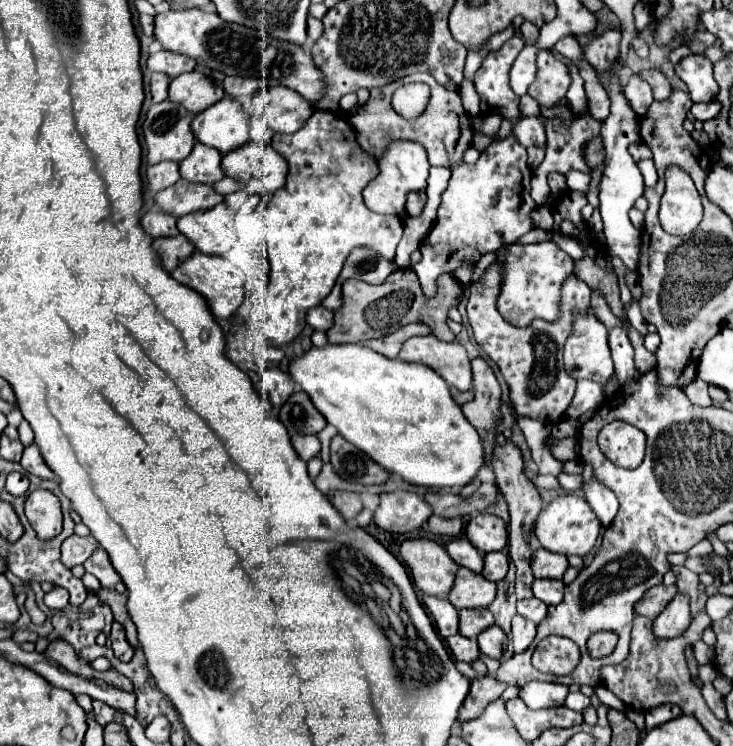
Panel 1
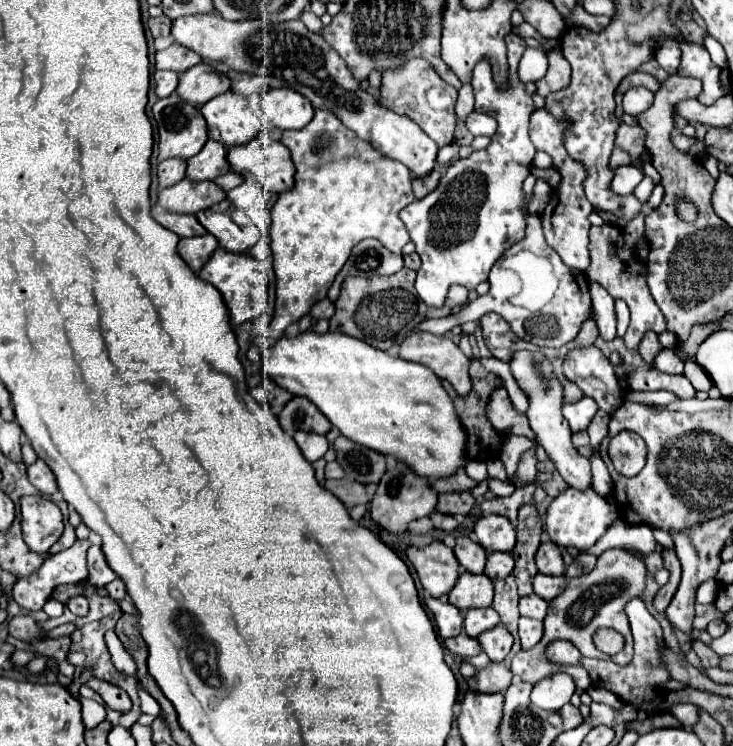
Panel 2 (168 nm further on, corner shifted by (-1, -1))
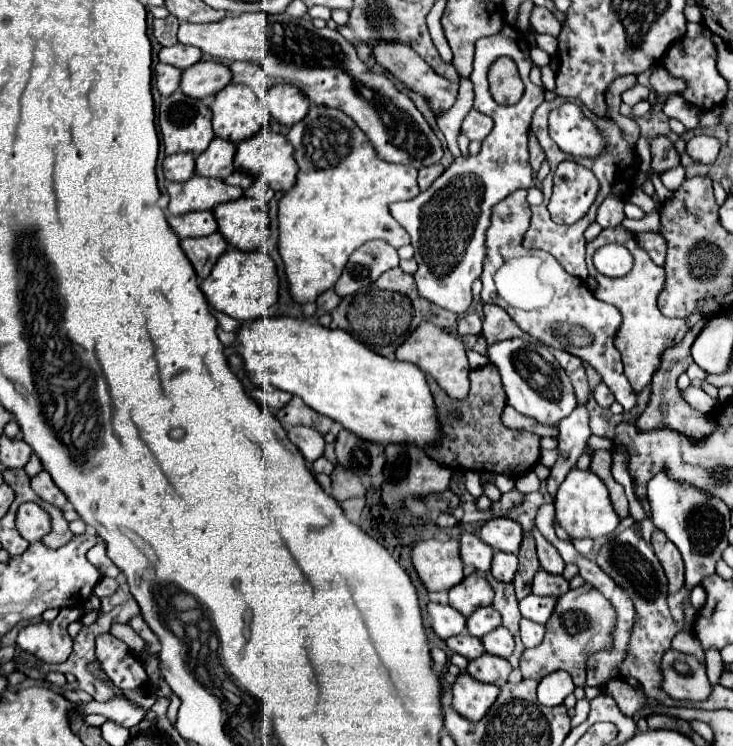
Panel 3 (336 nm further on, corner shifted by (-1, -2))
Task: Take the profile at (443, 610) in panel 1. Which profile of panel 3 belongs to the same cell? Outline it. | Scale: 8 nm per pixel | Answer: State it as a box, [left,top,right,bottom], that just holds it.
[427,602,465,640]

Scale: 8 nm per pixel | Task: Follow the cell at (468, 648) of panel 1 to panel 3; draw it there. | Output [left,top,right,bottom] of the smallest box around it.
[447,632,485,660]

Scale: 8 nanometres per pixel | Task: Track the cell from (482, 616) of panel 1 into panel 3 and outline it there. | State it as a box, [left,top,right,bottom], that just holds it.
[467,606,501,638]

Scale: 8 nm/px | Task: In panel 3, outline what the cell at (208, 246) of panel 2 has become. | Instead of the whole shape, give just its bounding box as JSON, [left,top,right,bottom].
[181,232,227,280]

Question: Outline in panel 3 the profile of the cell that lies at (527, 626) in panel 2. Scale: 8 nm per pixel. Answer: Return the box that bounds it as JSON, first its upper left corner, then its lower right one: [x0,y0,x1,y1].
[521,620,545,648]

